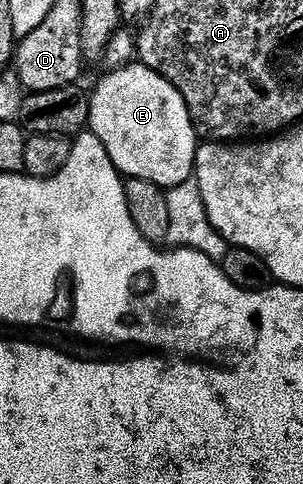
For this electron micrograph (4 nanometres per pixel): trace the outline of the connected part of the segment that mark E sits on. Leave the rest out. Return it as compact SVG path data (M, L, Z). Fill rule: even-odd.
M144 64L116 68L97 82L88 101L88 128L106 146L121 177L152 182L165 190L193 179L198 137L188 103L169 80Z

